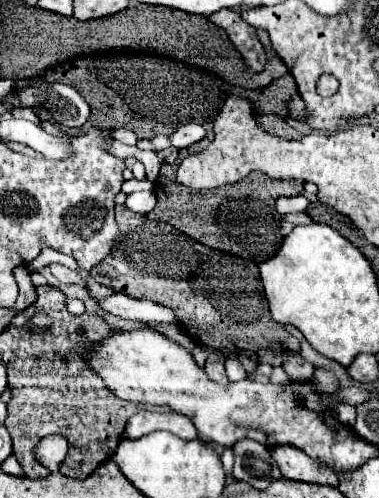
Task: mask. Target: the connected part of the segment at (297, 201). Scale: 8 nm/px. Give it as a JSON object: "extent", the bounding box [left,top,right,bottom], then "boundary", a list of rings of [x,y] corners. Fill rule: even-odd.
{"extent":[277,195,311,213],"boundary":[[[297,195],[297,197],[281,197],[277,199],[277,211],[279,213],[303,213],[307,211],[311,205],[311,201],[305,195]]]}

